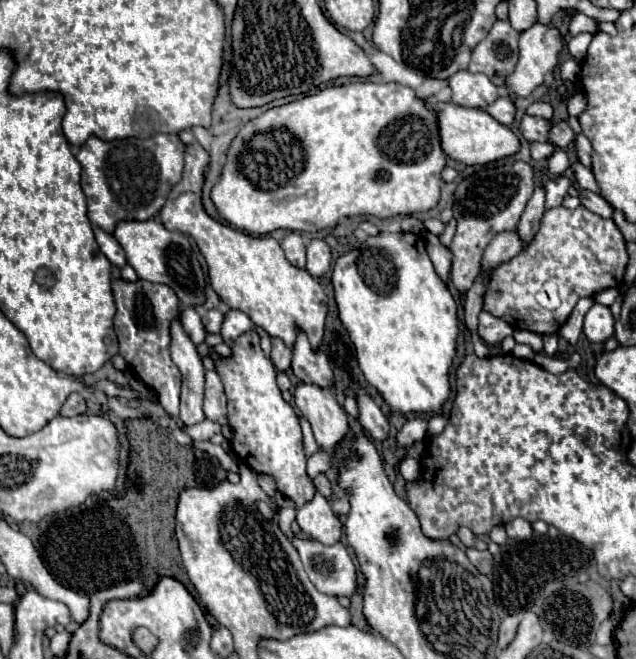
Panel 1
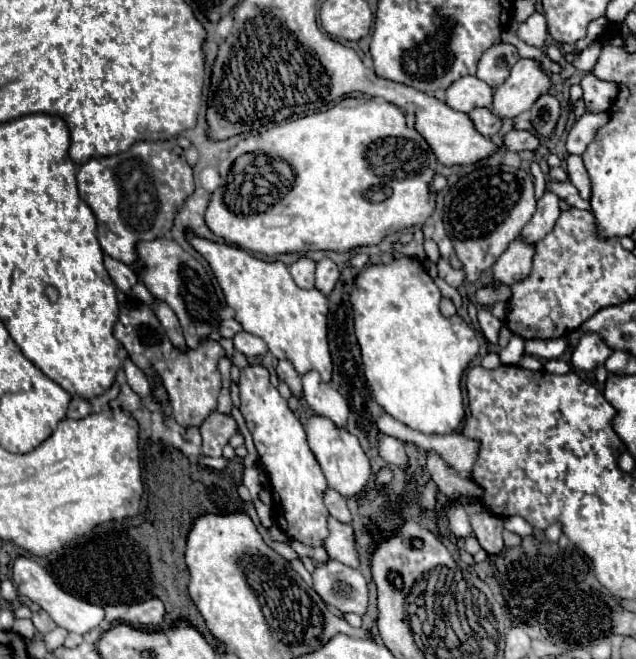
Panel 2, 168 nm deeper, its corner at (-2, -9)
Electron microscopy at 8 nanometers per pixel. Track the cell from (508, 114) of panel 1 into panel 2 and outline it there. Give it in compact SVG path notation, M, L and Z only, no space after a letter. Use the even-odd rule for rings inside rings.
M474 109L468 113L468 117L472 119L476 131L484 137L492 137L494 133L498 133L498 129L502 125L502 121L494 113L490 113L488 109Z

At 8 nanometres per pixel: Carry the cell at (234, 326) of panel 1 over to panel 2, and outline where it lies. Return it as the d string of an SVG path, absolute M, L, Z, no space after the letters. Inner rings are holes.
M240 331L234 337L234 347L236 347L236 351L244 353L246 357L262 357L268 351L266 343L260 337L256 337L256 335L248 333L248 331Z

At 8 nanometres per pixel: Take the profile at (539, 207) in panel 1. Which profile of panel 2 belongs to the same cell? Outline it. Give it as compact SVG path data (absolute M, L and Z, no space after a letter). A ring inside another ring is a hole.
M518 237L504 253L502 257L494 263L494 285L514 285L522 279L528 277L530 267L532 267L532 257L534 257L534 247L528 243L522 243Z

